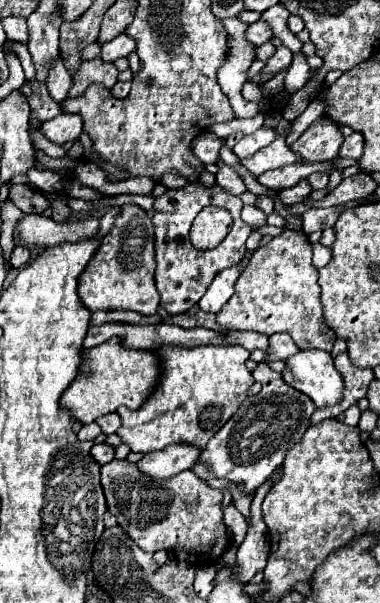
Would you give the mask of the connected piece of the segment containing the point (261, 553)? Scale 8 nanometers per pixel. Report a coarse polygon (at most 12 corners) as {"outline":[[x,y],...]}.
{"outline":[[270,483],[256,489],[250,529],[238,547],[238,579],[248,583],[266,567],[270,545],[262,502]]}

